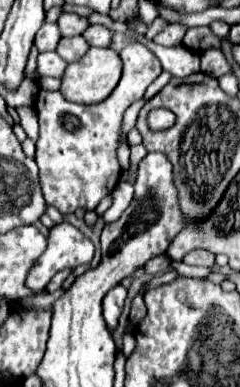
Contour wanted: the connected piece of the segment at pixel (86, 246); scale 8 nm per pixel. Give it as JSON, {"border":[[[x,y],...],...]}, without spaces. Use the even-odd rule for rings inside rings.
{"border":[[[61,222],[55,224],[49,230],[47,236],[47,248],[45,252],[33,262],[25,286],[31,292],[41,292],[49,284],[49,280],[65,270],[65,268],[77,268],[81,264],[89,264],[93,258],[93,244],[81,230],[75,226]]]}

